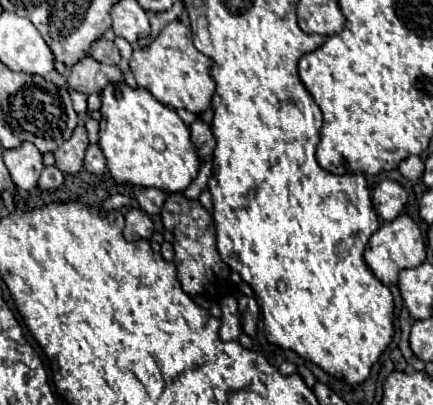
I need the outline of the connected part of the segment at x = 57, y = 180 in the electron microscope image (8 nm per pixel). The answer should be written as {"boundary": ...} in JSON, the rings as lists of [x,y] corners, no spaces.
{"boundary":[[[45,167],[45,171],[41,173],[41,181],[37,185],[39,193],[45,193],[45,191],[57,191],[61,185],[65,183],[65,177],[63,173],[57,169],[57,167]]]}

